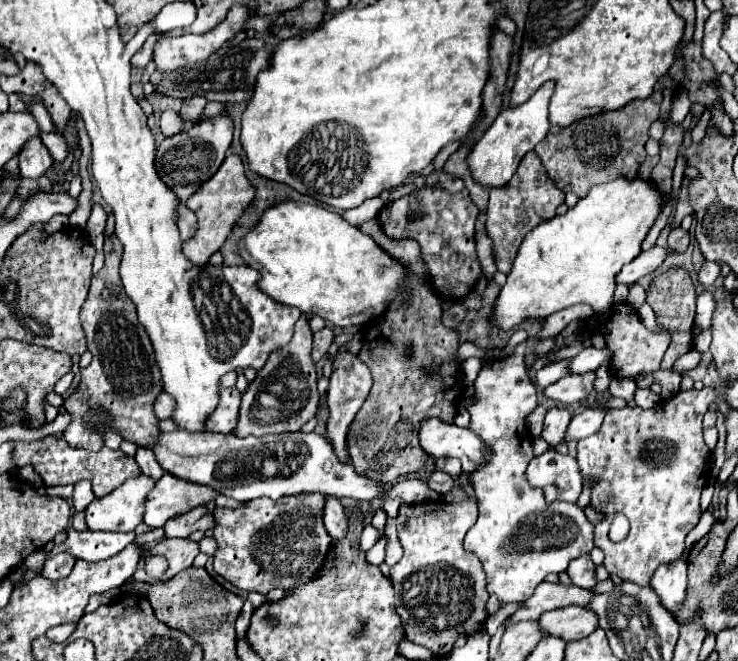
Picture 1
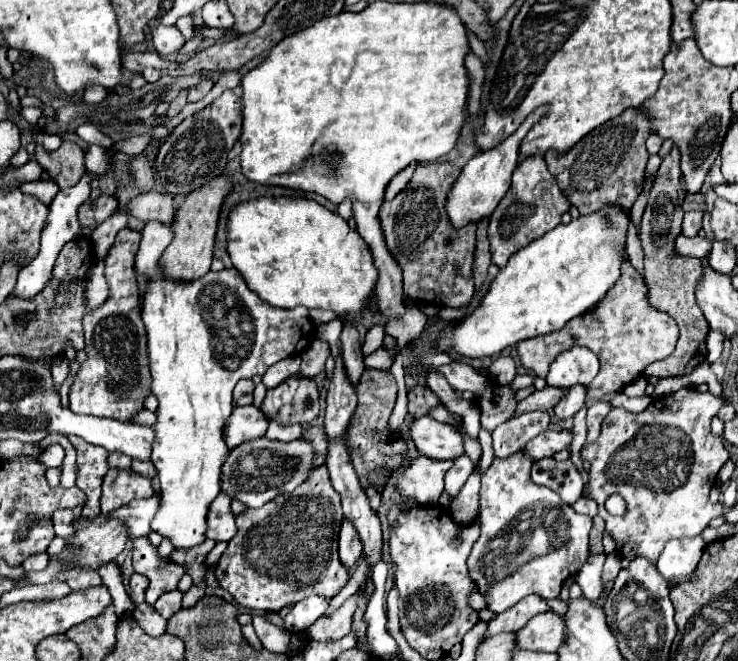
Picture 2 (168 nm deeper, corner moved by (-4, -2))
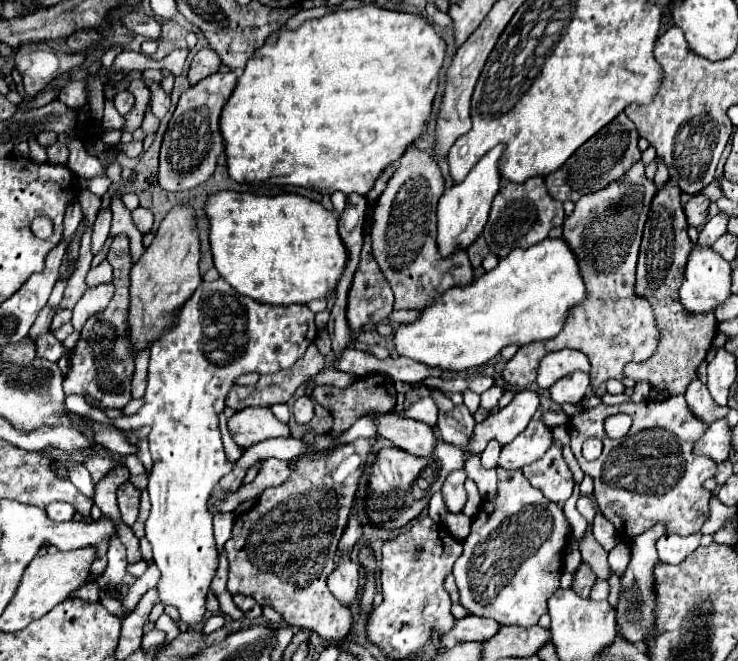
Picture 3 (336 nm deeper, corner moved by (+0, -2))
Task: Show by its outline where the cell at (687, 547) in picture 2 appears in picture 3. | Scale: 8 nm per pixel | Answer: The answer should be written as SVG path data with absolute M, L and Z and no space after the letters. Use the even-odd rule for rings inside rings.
M664 534L656 542L658 558L666 564L680 564L694 548L700 546L702 534L690 534L690 536L678 536L678 534Z

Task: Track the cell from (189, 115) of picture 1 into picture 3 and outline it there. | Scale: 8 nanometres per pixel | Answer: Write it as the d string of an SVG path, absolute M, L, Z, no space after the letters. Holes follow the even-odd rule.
M210 46L202 48L202 50L194 56L194 60L192 60L192 64L190 64L190 70L188 70L188 80L190 80L190 84L192 84L192 86L198 84L202 78L218 72L220 66L222 66L222 60L218 58L218 52L212 50Z

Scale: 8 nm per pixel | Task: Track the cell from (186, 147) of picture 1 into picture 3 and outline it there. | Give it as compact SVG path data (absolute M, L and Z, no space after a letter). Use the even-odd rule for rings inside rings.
M218 70L216 74L184 90L174 110L174 116L168 124L162 150L160 150L158 182L164 190L168 192L190 190L206 182L214 174L216 158L220 152L224 152L224 140L218 130L218 120L220 120L224 102L228 102L234 86L236 86L236 74L232 70L228 72Z

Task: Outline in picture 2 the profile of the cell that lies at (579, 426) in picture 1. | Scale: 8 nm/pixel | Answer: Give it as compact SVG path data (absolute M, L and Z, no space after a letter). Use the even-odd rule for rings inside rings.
M562 428L562 430L546 430L542 434L538 434L536 438L532 438L524 450L530 458L540 460L546 456L552 456L554 452L560 450L568 450L572 444L572 430Z

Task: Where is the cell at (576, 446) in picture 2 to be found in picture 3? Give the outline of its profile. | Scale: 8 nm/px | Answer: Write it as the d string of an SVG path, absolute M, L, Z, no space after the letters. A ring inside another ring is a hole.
M592 493L590 496L594 504L594 508L596 510L596 518L594 518L594 524L592 524L592 530L594 530L594 536L596 536L596 540L604 546L604 550L606 552L610 552L618 542L620 542L620 538L618 538L618 532L614 530L614 524L610 522L610 520L606 520L606 518L602 518L602 513L598 508L596 498Z

